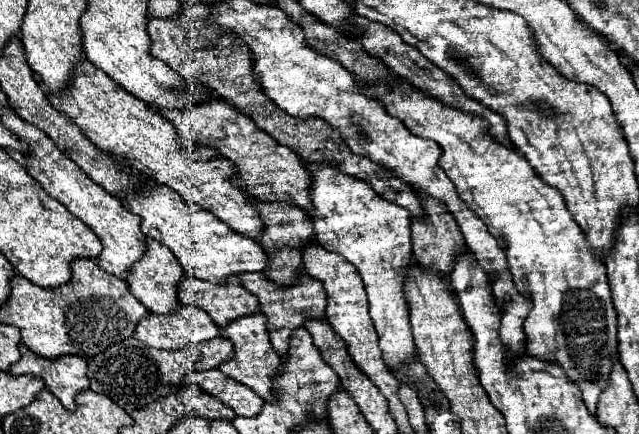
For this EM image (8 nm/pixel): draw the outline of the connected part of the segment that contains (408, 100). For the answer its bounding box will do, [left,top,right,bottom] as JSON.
[362,84,618,414]

